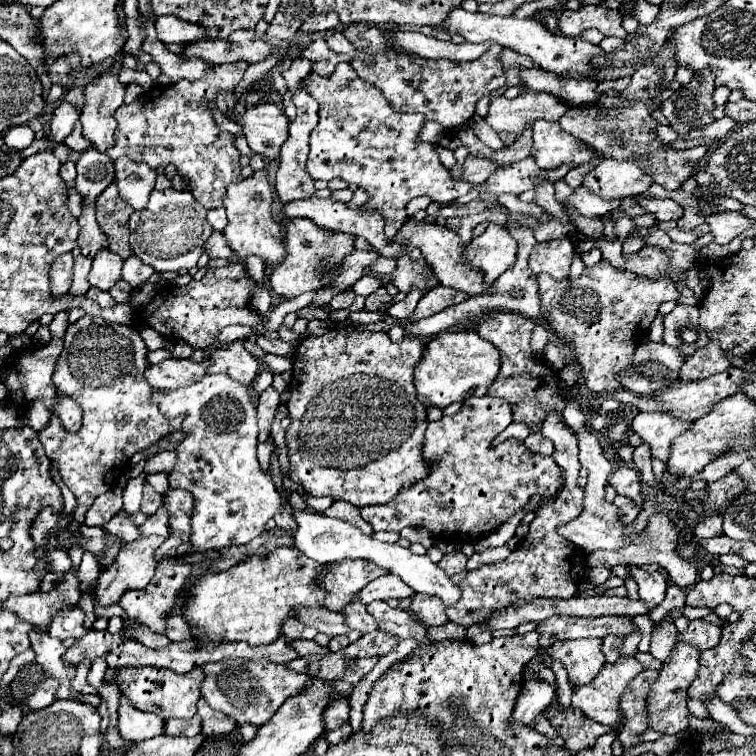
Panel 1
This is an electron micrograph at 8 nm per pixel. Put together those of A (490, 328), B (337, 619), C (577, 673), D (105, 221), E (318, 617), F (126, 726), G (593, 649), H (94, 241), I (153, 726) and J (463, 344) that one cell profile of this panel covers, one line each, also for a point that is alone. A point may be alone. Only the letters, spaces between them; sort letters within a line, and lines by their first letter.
A
B E
C G
D
F I
H
J

